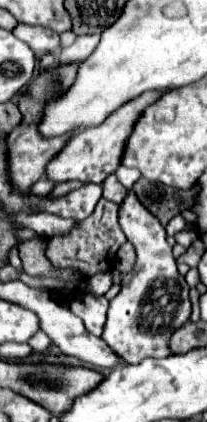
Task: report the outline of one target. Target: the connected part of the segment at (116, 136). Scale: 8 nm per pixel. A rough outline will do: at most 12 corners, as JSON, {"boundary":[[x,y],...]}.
{"boundary":[[168,90],[144,92],[76,132],[46,168],[56,182],[102,184],[136,122]]}

